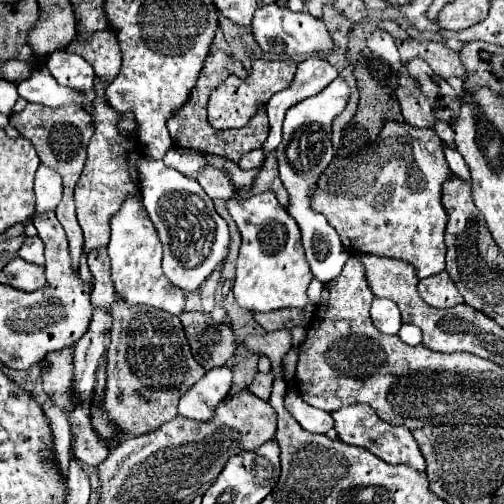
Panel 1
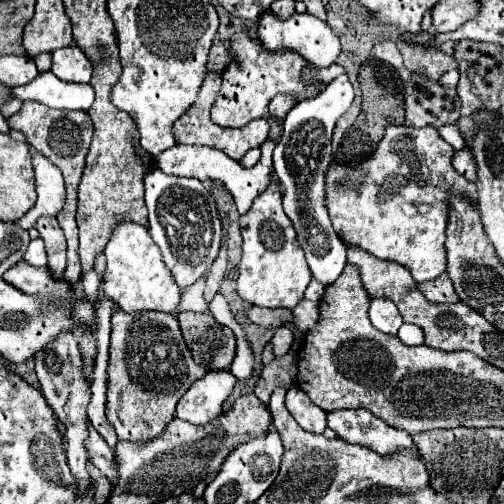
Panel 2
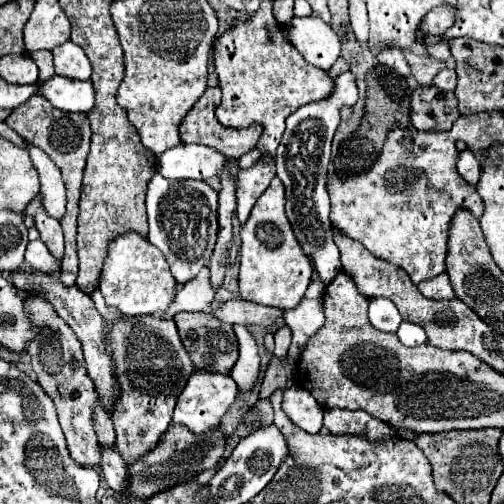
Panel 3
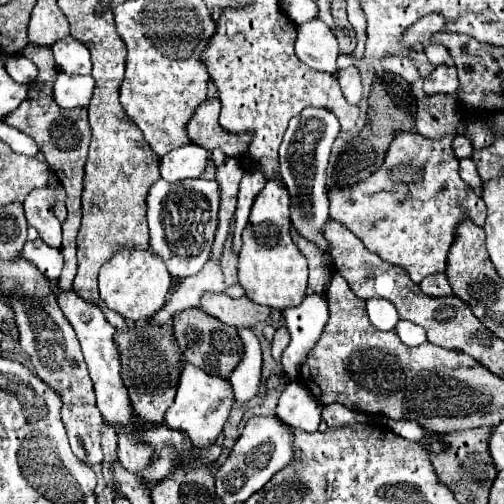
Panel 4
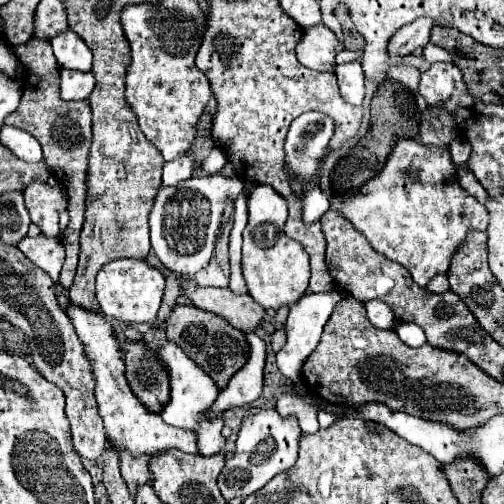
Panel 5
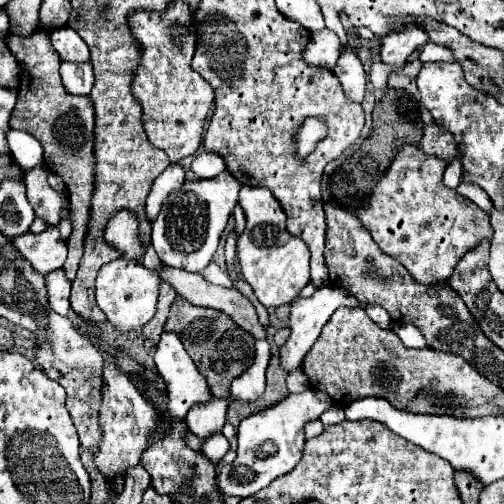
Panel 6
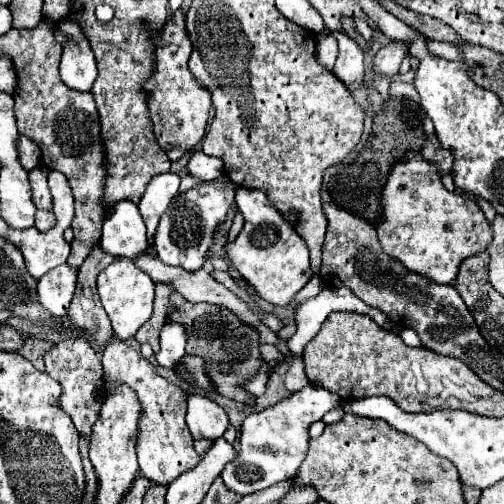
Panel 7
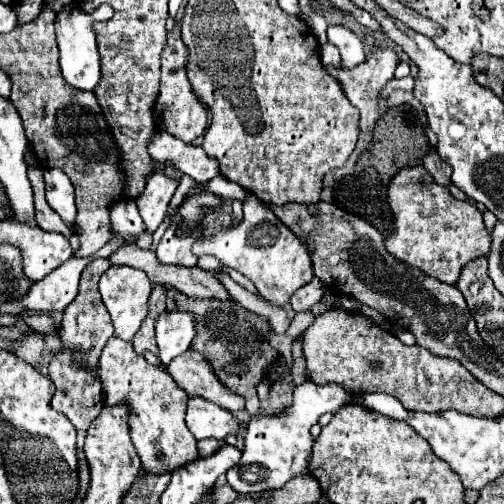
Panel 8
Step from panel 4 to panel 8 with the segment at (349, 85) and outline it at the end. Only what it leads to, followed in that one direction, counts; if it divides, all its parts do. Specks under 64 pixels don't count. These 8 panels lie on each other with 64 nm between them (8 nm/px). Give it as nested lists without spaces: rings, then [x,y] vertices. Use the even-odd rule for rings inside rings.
[[[328,26],[328,42],[336,44],[338,50],[340,50],[340,56],[342,56],[340,70],[350,70],[350,68],[356,68],[358,64],[364,62],[362,42],[348,28],[344,28],[344,26]]]

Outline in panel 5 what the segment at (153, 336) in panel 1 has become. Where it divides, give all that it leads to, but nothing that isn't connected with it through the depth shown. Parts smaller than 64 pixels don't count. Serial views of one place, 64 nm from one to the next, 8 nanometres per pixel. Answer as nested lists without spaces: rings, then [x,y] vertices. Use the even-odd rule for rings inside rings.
[[[128,340],[122,350],[128,386],[150,412],[162,412],[170,400],[170,380],[168,370],[156,358],[156,350],[136,340]],[[120,450],[120,472],[124,476],[124,482],[128,484],[132,496],[136,494],[138,486],[148,484],[150,480],[150,454],[140,454],[140,456],[132,456],[132,452],[128,450]]]

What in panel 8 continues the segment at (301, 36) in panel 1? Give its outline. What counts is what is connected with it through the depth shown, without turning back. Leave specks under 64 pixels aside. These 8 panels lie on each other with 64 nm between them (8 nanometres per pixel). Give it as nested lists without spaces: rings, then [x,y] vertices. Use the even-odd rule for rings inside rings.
[[[324,44],[320,50],[320,56],[322,56],[324,66],[334,66],[334,68],[340,66],[340,54],[334,44]]]

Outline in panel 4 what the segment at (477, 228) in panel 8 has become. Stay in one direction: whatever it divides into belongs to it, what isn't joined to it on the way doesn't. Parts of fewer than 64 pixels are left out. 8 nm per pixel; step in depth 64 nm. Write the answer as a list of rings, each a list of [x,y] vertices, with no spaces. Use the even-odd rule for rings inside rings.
[[[490,116],[461,118],[456,132],[452,136],[444,136],[444,140],[428,140],[418,132],[398,132],[392,144],[388,146],[384,164],[376,172],[372,172],[372,176],[354,186],[330,188],[330,218],[346,226],[354,236],[364,242],[368,250],[378,254],[382,260],[404,268],[414,284],[420,284],[420,280],[430,274],[444,272],[446,256],[452,246],[456,226],[466,218],[472,218],[478,226],[482,226],[486,220],[484,200],[458,176],[458,158],[452,150],[452,140],[462,134],[471,141],[474,152],[486,148],[494,142],[492,126],[488,124],[492,124]]]

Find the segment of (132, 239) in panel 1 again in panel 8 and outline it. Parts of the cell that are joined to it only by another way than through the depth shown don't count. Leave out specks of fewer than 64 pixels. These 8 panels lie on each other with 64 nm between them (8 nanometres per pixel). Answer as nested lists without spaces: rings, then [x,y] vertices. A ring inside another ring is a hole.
[[[110,266],[102,276],[100,276],[100,294],[102,302],[112,318],[116,336],[122,340],[132,340],[132,336],[138,332],[140,324],[144,322],[148,314],[148,296],[152,292],[152,282],[148,280],[146,272],[136,270],[132,266]]]

